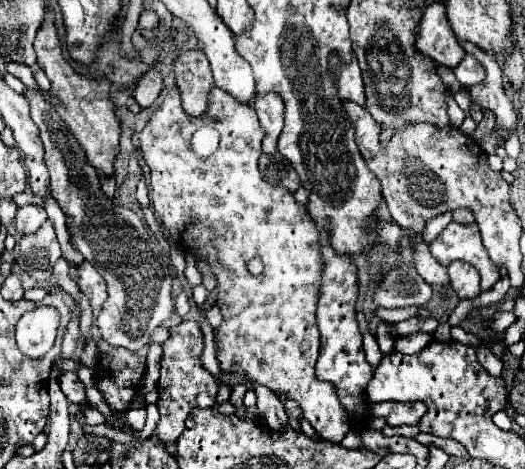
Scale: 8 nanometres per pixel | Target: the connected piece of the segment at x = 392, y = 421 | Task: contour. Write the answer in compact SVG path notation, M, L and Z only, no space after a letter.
M377 402L371 406L373 418L383 418L389 426L403 426L403 424L419 424L421 416L425 414L425 404L401 404L401 402Z

